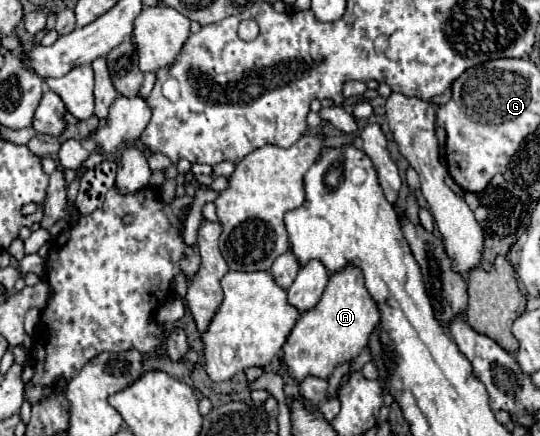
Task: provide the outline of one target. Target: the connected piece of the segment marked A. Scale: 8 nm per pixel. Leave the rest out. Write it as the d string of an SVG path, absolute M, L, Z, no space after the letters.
M347 266L345 270L331 274L319 304L313 310L301 314L291 334L287 336L283 346L283 362L287 372L297 382L303 380L303 376L319 376L327 380L339 364L351 362L359 356L359 352L367 346L367 340L377 322L379 310L375 300L371 300L369 292L365 290L361 270Z

